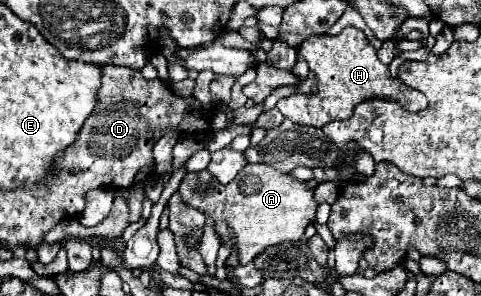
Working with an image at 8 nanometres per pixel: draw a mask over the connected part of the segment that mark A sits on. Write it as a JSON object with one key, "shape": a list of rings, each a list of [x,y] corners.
{"shape":[[[251,163],[247,167],[243,167],[229,185],[217,183],[213,179],[213,175],[209,175],[207,171],[187,173],[180,183],[178,193],[182,200],[193,208],[196,208],[196,205],[200,207],[202,199],[205,199],[205,215],[211,215],[215,219],[217,231],[219,231],[223,243],[229,243],[229,231],[235,231],[237,243],[233,245],[233,249],[239,249],[241,265],[251,263],[257,255],[261,255],[271,245],[279,245],[285,241],[299,241],[303,237],[305,229],[315,223],[315,211],[319,207],[319,203],[313,197],[313,189],[309,189],[305,181],[299,181],[293,175],[281,173],[269,165],[251,165]]]}

